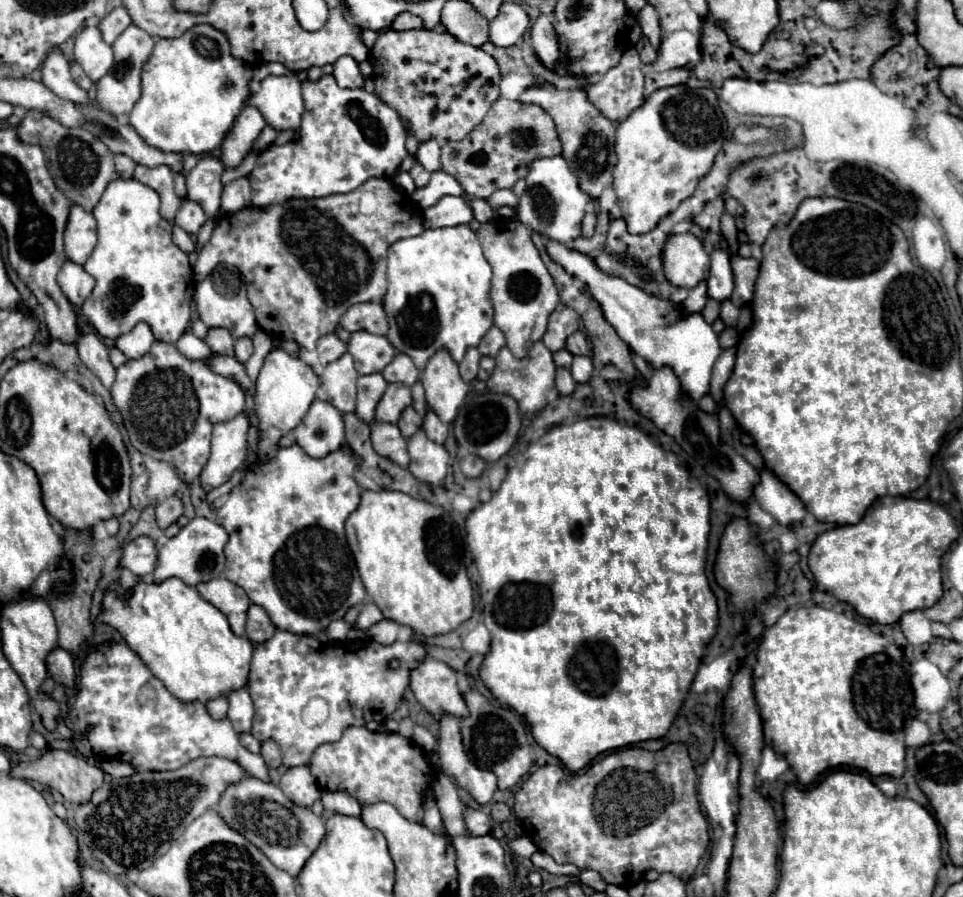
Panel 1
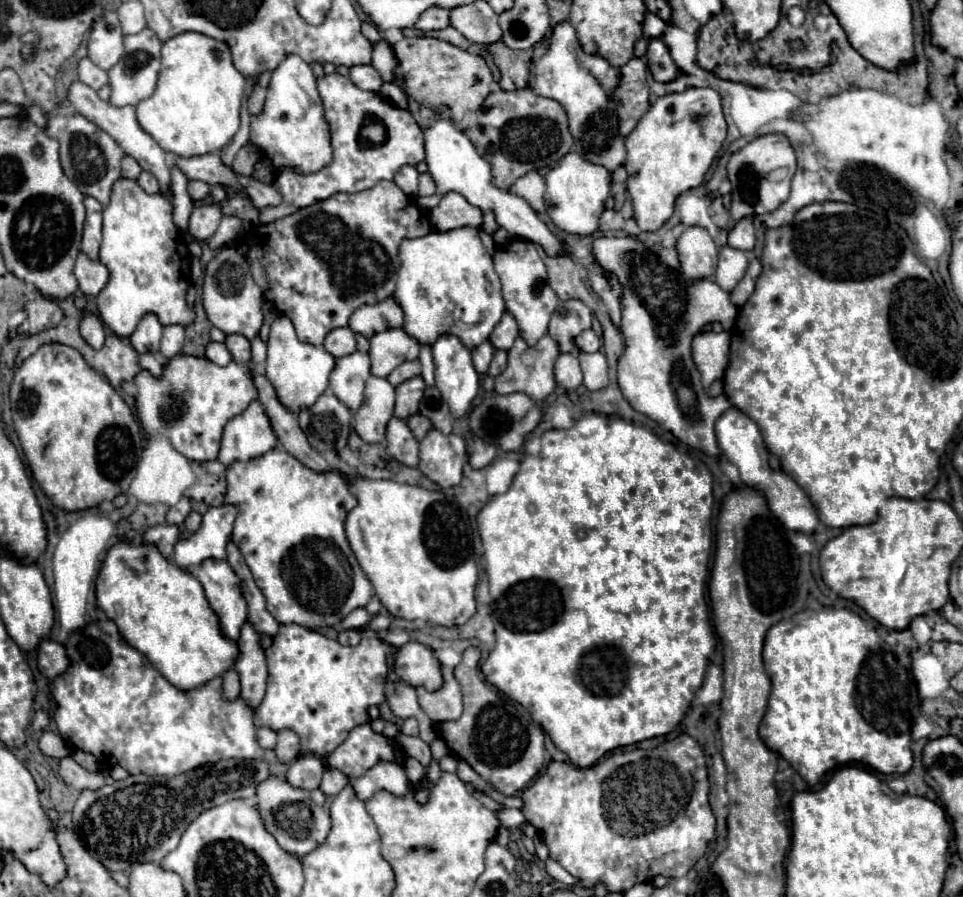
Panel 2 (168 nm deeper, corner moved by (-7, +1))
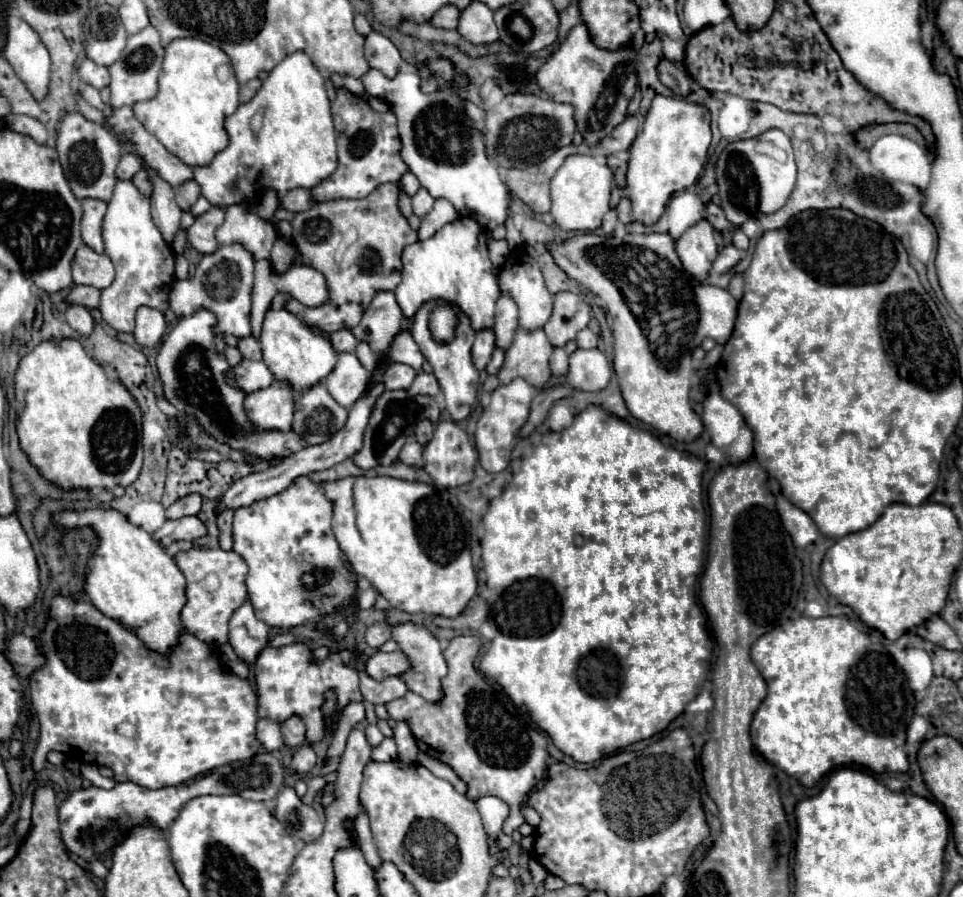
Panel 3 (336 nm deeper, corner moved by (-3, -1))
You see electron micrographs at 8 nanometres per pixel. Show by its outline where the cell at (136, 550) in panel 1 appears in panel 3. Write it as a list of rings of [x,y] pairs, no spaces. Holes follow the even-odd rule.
[[[195,515],[181,517],[175,521],[165,521],[165,525],[157,533],[153,533],[153,537],[161,545],[169,545],[171,541],[177,541],[177,539],[195,541],[195,539],[205,537],[205,535],[207,535],[207,525]]]

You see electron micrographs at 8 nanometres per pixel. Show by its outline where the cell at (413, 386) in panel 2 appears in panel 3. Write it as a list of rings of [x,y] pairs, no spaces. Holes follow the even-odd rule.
[[[417,373],[413,385],[409,387],[409,393],[411,395],[429,395],[429,397],[437,397],[439,395],[439,383],[435,379],[435,375],[431,373]]]

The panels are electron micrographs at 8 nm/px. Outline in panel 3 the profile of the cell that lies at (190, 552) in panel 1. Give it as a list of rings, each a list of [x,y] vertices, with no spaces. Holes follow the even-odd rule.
[[[379,383],[379,387],[375,387],[375,391],[371,391],[371,399],[363,399],[363,397],[361,397],[359,401],[355,401],[355,405],[351,407],[351,413],[349,413],[349,419],[347,419],[345,427],[343,427],[339,433],[335,433],[327,443],[313,445],[313,447],[309,445],[309,447],[297,451],[295,455],[283,459],[281,463],[267,467],[265,471],[259,471],[259,473],[251,473],[251,475],[247,475],[247,477],[241,477],[239,481],[235,481],[235,483],[223,493],[223,497],[221,497],[223,503],[227,503],[227,507],[231,507],[231,509],[247,507],[247,505],[251,505],[251,503],[255,503],[255,501],[261,501],[261,499],[267,499],[267,497],[273,497],[273,495],[285,491],[285,489],[287,489],[297,477],[301,477],[301,475],[311,475],[311,473],[315,473],[315,471],[329,469],[329,467],[333,467],[333,465],[345,461],[347,457],[355,455],[355,451],[359,451],[359,447],[363,445],[363,431],[365,431],[365,427],[367,427],[371,409],[373,409],[373,405],[375,405],[375,399],[383,393],[383,389],[385,389],[385,387]]]

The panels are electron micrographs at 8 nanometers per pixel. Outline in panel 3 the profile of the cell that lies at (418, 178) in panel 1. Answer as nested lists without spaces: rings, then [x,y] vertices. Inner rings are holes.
[[[419,189],[417,195],[413,197],[413,213],[415,213],[419,219],[423,219],[423,217],[431,211],[433,201],[435,201],[435,199],[433,199],[431,195],[427,195],[427,191]]]

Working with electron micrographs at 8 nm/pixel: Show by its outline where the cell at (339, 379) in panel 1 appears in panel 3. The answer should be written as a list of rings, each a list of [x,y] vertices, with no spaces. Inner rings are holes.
[[[339,353],[335,369],[325,377],[325,385],[339,405],[351,407],[367,387],[365,379],[365,367],[357,357],[353,353]]]

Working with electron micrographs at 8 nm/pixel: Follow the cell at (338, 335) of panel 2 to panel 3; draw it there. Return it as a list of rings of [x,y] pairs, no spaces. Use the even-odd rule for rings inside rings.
[[[339,329],[339,331],[331,333],[331,343],[333,343],[337,353],[343,353],[343,351],[355,353],[355,347],[359,341],[355,339],[355,335],[349,329]]]

